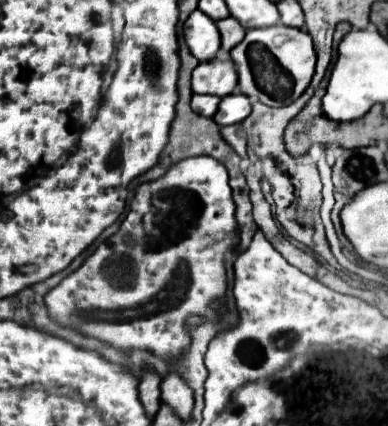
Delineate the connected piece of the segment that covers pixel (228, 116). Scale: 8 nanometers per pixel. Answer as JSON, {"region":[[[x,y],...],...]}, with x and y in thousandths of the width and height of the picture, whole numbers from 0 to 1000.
{"region":[[[624,218],[613,223],[588,223],[567,237],[562,246],[562,261],[552,270],[552,284],[562,293],[603,293],[603,289],[619,289],[629,284],[639,270],[644,270],[644,232]]]}

